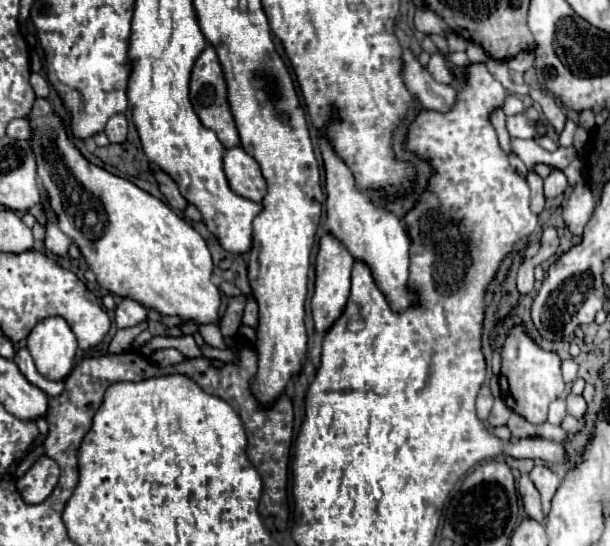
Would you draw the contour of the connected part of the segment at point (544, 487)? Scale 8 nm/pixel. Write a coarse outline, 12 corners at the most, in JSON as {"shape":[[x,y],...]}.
{"shape":[[545,464],[529,472],[543,500],[543,512],[551,510],[561,480]]}

